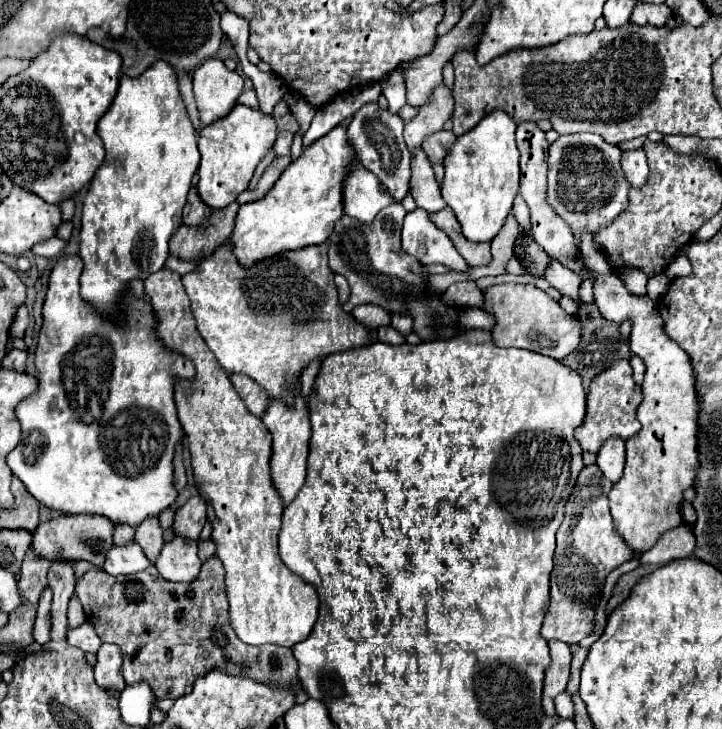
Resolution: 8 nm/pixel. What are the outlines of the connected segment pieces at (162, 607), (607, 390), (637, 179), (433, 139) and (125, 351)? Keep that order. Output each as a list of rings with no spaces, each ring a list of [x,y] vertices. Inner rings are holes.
[[[210,558],[202,564],[200,576],[190,584],[176,584],[164,580],[158,570],[146,568],[144,572],[136,572],[132,576],[110,576],[102,568],[90,568],[84,576],[76,582],[76,596],[80,598],[86,618],[92,622],[96,634],[100,634],[102,642],[118,644],[124,652],[124,680],[126,684],[148,682],[156,696],[162,698],[178,698],[184,694],[188,684],[194,684],[200,676],[208,674],[210,668],[220,668],[232,676],[248,676],[260,682],[274,682],[276,686],[284,686],[296,694],[292,682],[300,684],[298,680],[298,662],[294,660],[290,648],[280,648],[272,644],[264,646],[250,646],[244,644],[230,626],[228,618],[228,598],[224,588],[224,568],[218,558]]]
[[[616,360],[610,368],[606,368],[596,380],[592,380],[586,394],[586,418],[580,428],[576,428],[576,440],[582,450],[598,452],[600,446],[610,436],[620,436],[624,440],[632,438],[640,430],[640,422],[636,420],[636,408],[642,404],[642,390],[632,380],[632,368],[628,360]]]
[[[644,150],[624,152],[620,164],[624,168],[624,176],[626,176],[630,186],[642,186],[646,182],[646,178],[648,178],[648,162],[646,162],[646,156],[644,156]]]
[[[440,130],[440,132],[434,132],[432,136],[428,136],[428,140],[424,140],[422,148],[424,152],[428,154],[430,162],[442,162],[444,156],[446,156],[446,148],[456,140],[454,132],[448,132],[448,130]]]
[[[78,254],[74,256],[64,256],[58,258],[50,276],[48,276],[48,292],[46,292],[46,300],[44,300],[44,322],[38,334],[38,346],[36,346],[36,378],[38,378],[38,388],[32,396],[28,396],[26,400],[22,400],[16,406],[16,418],[22,426],[22,438],[20,444],[6,456],[6,462],[10,466],[10,470],[14,472],[14,476],[18,476],[22,480],[22,484],[28,488],[28,492],[42,502],[44,506],[52,508],[52,510],[60,510],[66,514],[98,514],[98,516],[106,516],[108,520],[112,520],[114,524],[124,522],[130,526],[138,526],[144,518],[148,516],[158,516],[162,510],[166,510],[168,506],[172,506],[178,498],[178,492],[174,488],[174,454],[176,454],[176,446],[184,436],[182,424],[178,422],[176,416],[176,406],[174,406],[174,382],[176,378],[182,380],[194,380],[194,368],[192,362],[166,348],[164,342],[160,342],[160,336],[156,332],[156,312],[152,308],[152,304],[148,300],[138,300],[132,294],[132,288],[124,290],[122,302],[120,302],[120,312],[124,314],[124,322],[118,324],[112,316],[104,316],[100,312],[96,312],[90,304],[86,304],[78,292],[78,278],[82,272],[82,258]]]

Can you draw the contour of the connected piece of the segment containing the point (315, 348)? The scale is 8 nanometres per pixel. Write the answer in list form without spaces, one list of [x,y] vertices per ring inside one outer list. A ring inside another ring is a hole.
[[[228,239],[210,258],[200,260],[194,272],[182,276],[182,282],[192,302],[198,332],[216,354],[218,364],[228,374],[242,370],[242,374],[258,382],[272,398],[284,398],[310,360],[366,344],[366,328],[338,304],[334,272],[328,268],[328,242],[284,252],[252,268],[242,268],[232,254],[232,242]]]

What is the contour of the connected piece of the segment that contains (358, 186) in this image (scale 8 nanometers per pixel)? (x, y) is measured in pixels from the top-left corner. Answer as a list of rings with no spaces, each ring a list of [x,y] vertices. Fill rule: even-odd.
[[[360,162],[350,166],[348,178],[344,178],[344,214],[370,224],[374,216],[392,202],[392,196],[372,172]]]

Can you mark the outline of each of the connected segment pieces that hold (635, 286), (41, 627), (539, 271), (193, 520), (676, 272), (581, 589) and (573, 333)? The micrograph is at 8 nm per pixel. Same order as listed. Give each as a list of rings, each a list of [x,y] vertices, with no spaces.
[[[626,270],[622,272],[624,276],[622,282],[626,284],[626,288],[632,292],[632,294],[638,294],[638,296],[646,296],[646,282],[648,282],[648,276],[640,270]]]
[[[46,586],[40,596],[38,616],[36,616],[34,632],[32,632],[35,641],[40,645],[44,645],[50,640],[50,602],[52,602],[52,590]]]
[[[520,230],[520,238],[516,240],[516,246],[514,246],[514,256],[520,260],[524,270],[536,278],[544,276],[546,268],[550,266],[548,254],[534,242],[534,238],[530,234],[524,234],[522,230]]]
[[[200,496],[190,498],[174,516],[172,530],[180,538],[198,540],[202,528],[206,524],[206,504]]]
[[[678,256],[678,258],[674,258],[672,262],[670,262],[670,266],[668,266],[668,270],[664,272],[668,278],[678,278],[678,276],[688,276],[692,272],[692,268],[690,268],[690,260],[686,258],[686,256]]]
[[[582,468],[572,496],[566,502],[564,522],[558,528],[558,546],[554,554],[554,570],[550,574],[550,606],[544,618],[542,636],[546,640],[562,640],[566,644],[580,642],[592,632],[594,610],[600,600],[606,576],[634,556],[632,548],[620,540],[608,508],[608,492],[612,482],[604,478],[600,468]]]
[[[518,282],[494,284],[482,290],[482,294],[484,294],[482,310],[494,316],[494,326],[490,332],[492,342],[496,346],[524,348],[550,356],[554,360],[564,360],[572,350],[580,346],[582,336],[580,322],[574,316],[568,316],[556,300],[552,300],[546,292],[536,288],[534,284],[518,284]]]

